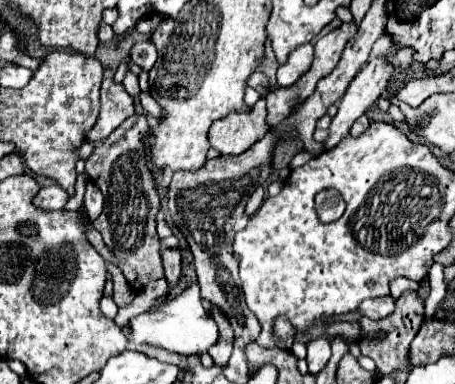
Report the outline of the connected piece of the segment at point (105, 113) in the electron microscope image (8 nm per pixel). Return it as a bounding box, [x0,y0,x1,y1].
[86,78,134,142]

